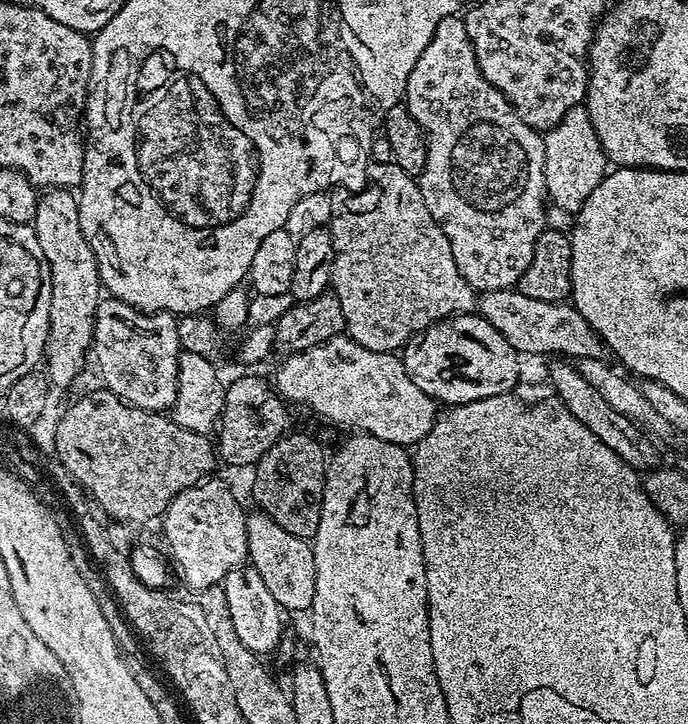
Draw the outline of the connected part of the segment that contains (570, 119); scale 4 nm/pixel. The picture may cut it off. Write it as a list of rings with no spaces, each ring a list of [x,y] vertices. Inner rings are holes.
[[[584,104],[574,106],[566,110],[562,122],[558,122],[553,128],[543,133],[544,137],[544,177],[546,178],[546,196],[552,200],[564,212],[575,214],[580,211],[581,206],[594,194],[594,186],[598,186],[606,175],[606,157],[598,142],[598,134],[590,122],[590,114]]]

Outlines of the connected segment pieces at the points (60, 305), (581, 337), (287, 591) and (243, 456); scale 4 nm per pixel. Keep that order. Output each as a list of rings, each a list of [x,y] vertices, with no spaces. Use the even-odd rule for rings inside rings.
[[[49,188],[37,199],[36,218],[34,221],[38,246],[42,246],[42,254],[46,254],[46,262],[50,266],[50,282],[52,297],[50,298],[50,326],[46,345],[46,376],[53,385],[64,388],[76,380],[76,375],[84,368],[84,359],[89,359],[92,348],[92,331],[96,329],[96,307],[102,299],[100,271],[96,265],[94,252],[90,250],[90,242],[82,234],[80,221],[80,201],[75,191],[66,188]]]
[[[511,287],[493,288],[479,297],[478,312],[520,354],[561,352],[564,358],[585,356],[599,360],[606,352],[606,345],[600,335],[592,329],[590,322],[586,322],[586,318],[582,318],[576,307],[568,302],[538,302],[538,298],[526,298],[526,294]]]
[[[263,510],[247,513],[246,534],[248,535],[248,560],[252,568],[262,574],[262,582],[266,582],[270,594],[274,594],[274,602],[285,613],[307,613],[314,602],[314,586],[316,571],[314,570],[314,554],[312,545],[307,540],[290,534],[290,530],[282,530],[274,518],[270,518]]]
[[[240,376],[225,387],[225,406],[219,418],[214,447],[219,459],[228,464],[255,465],[289,431],[289,405],[271,383],[256,376]]]

